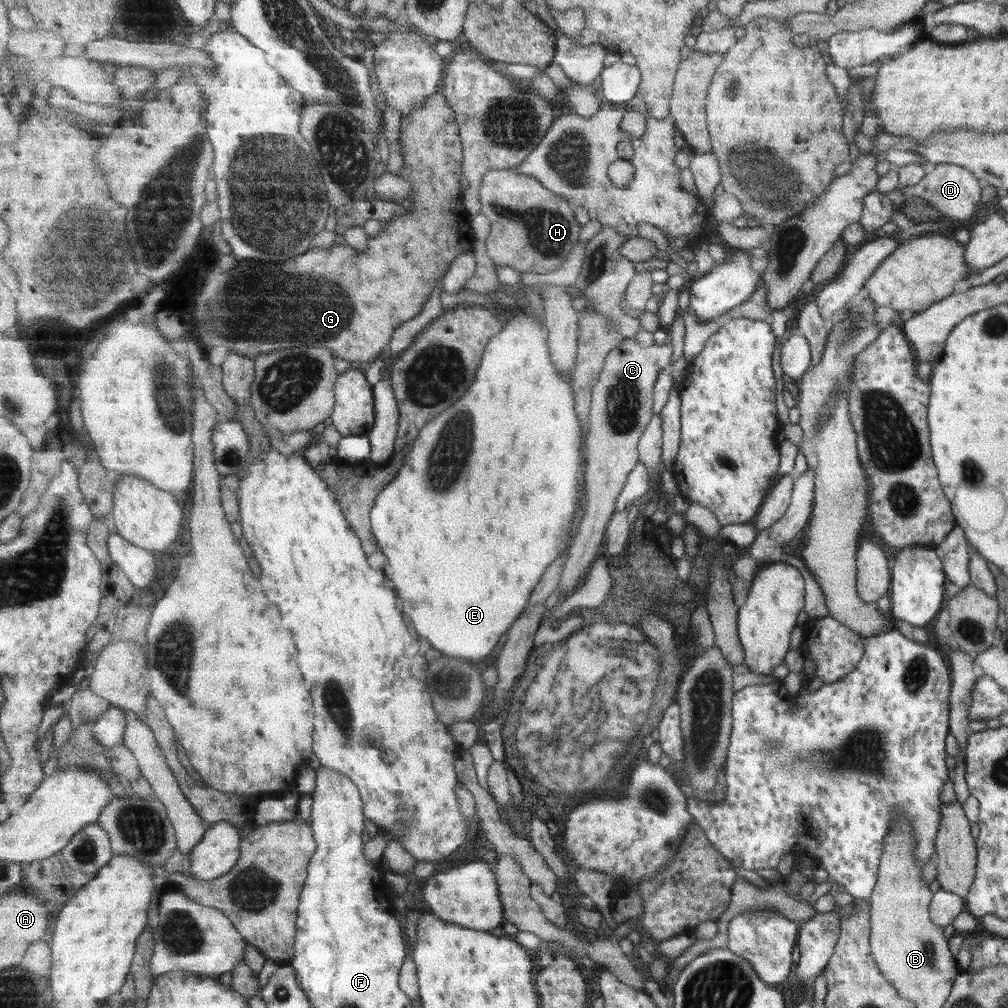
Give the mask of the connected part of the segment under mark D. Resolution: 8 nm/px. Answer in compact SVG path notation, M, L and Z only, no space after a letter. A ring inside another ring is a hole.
M935 164L928 167L925 176L919 182L911 186L901 186L900 189L906 197L917 196L927 200L933 209L945 217L963 222L978 210L982 186L982 183L963 167L956 164Z

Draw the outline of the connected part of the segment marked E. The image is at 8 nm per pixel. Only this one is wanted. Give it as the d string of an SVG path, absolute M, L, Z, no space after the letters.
M519 301L519 309L513 310L513 314L511 319L507 319L506 327L499 333L494 336L490 340L490 343L486 346L486 352L482 358L482 364L480 364L478 370L478 378L479 380L475 380L475 384L471 386L471 394L467 394L467 396L463 396L461 400L459 400L459 404L453 404L453 408L451 410L447 410L447 412L443 412L443 414L439 414L435 420L429 421L427 425L421 432L419 432L419 437L415 439L413 442L413 449L411 449L411 453L409 453L404 460L403 466L399 469L398 476L389 484L389 486L385 487L379 494L378 498L375 499L376 505L375 508L372 508L371 511L371 520L372 520L372 528L374 531L374 535L378 540L378 549L381 549L382 552L387 556L389 562L386 564L386 569L388 571L388 582L393 587L393 589L398 593L398 598L400 601L400 607L407 617L409 623L412 625L412 630L415 631L419 636L422 636L423 639L428 639L431 646L435 649L438 649L442 654L446 654L449 657L459 657L469 660L483 660L483 658L487 658L493 650L495 650L495 646L499 644L499 640L501 640L501 636L508 632L512 627L512 624L522 615L522 613L528 608L529 599L533 594L536 586L541 582L545 571L549 568L550 564L559 558L563 558L563 554L567 552L567 548L570 548L571 542L571 527L574 523L576 514L580 509L580 502L587 497L587 453L588 446L586 442L585 431L583 431L583 423L579 421L579 414L576 410L576 402L575 402L575 393L574 386L572 385L572 381L568 380L562 372L554 365L554 360L551 358L551 351L548 345L549 331L546 327L545 318L537 319L535 316L529 314L529 309L527 309L527 305L523 301Z

